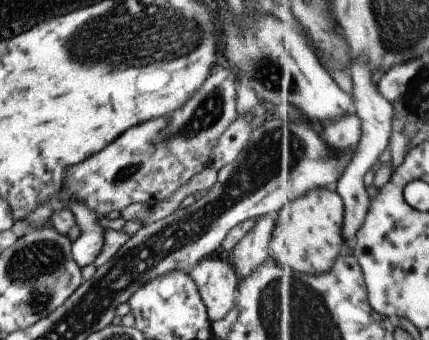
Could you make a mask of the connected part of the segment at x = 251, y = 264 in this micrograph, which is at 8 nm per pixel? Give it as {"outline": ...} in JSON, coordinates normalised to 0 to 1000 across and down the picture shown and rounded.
{"outline":[[[615,629],[594,665],[543,726],[543,791],[557,818],[580,812],[625,756],[625,712],[639,674],[641,635]]]}

